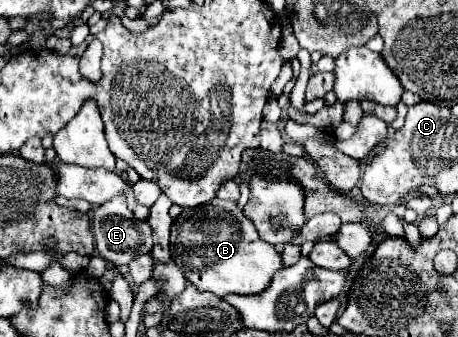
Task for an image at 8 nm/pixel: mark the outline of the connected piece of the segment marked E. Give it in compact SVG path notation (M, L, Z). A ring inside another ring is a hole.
M116 195L114 199L102 203L98 209L94 209L94 215L92 215L92 231L94 231L98 253L106 261L112 261L116 267L130 263L136 255L150 253L152 251L152 231L138 229L138 227L140 223L134 219L132 211L128 209L124 195Z

